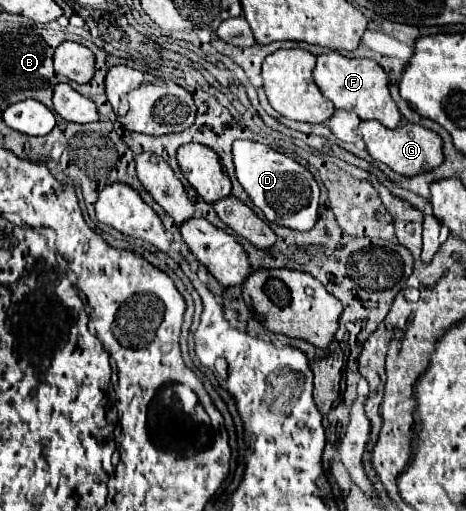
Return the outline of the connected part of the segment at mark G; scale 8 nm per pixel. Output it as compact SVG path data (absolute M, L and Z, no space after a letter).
M361 121L359 131L363 135L363 141L367 145L369 155L375 161L385 163L395 173L405 175L405 177L415 177L419 173L433 171L445 159L441 137L437 133L421 127L421 125L415 125L415 123L405 123L405 125L399 125L397 129L387 129L379 121Z

